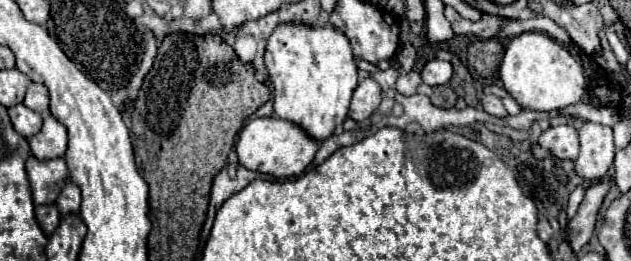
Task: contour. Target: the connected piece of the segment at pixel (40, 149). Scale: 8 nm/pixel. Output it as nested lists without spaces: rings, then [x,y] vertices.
[[[46,114],[42,130],[28,140],[34,158],[50,160],[60,158],[66,152],[66,128],[52,116]]]

